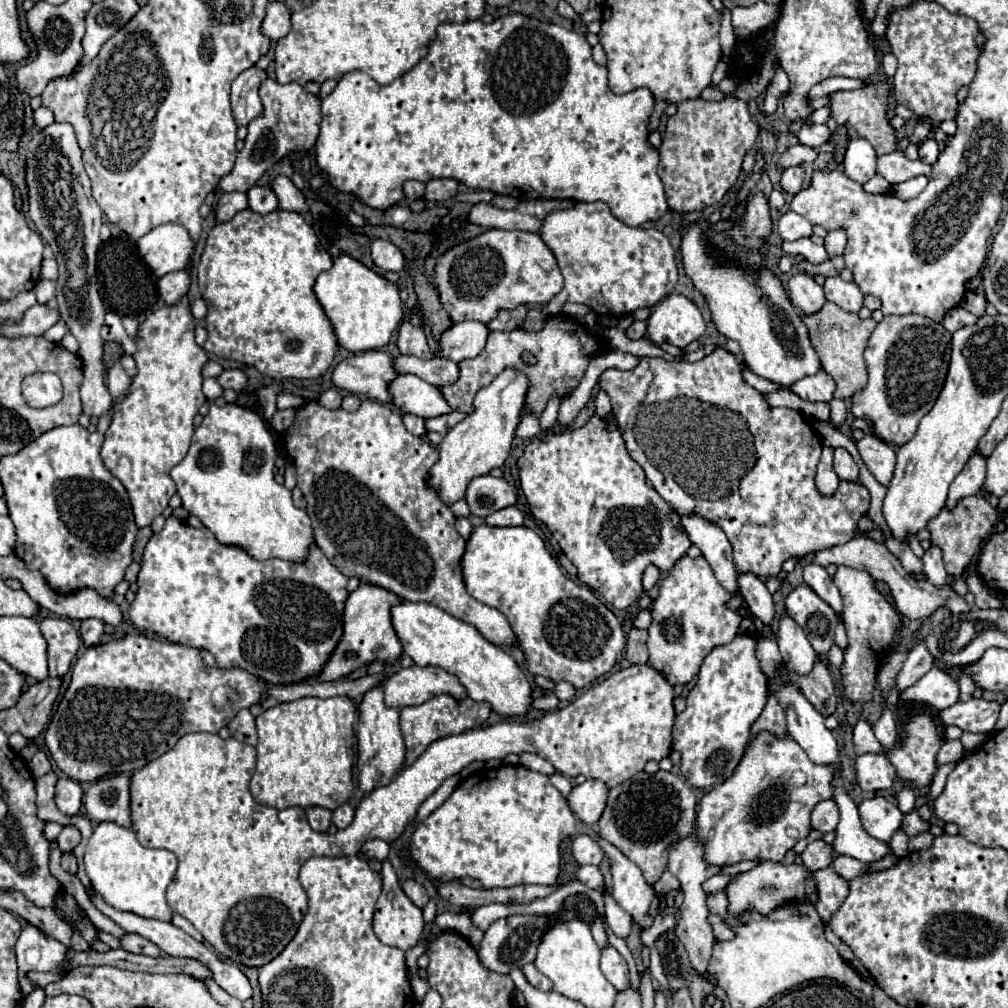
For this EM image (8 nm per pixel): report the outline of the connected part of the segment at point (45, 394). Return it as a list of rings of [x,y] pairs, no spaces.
[[[33,373],[23,379],[23,397],[31,407],[51,407],[63,399],[61,379],[55,373]]]

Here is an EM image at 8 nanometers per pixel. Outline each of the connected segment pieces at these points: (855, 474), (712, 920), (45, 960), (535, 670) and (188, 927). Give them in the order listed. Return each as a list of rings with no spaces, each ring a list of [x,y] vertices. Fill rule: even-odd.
[[[837,447],[835,449],[835,473],[839,479],[847,479],[847,481],[859,481],[859,467],[857,463],[853,461],[853,457]]]
[[[709,913],[709,925],[713,929],[713,935],[715,935],[715,941],[729,941],[729,939],[735,939],[735,933],[731,929],[731,925],[727,921],[723,921],[719,915],[715,913]]]
[[[27,925],[21,931],[15,951],[23,998],[36,988],[36,985],[27,979],[27,971],[57,971],[65,959],[65,945],[53,941],[49,935],[45,935],[33,925]]]
[[[477,527],[467,541],[461,567],[471,597],[505,613],[513,631],[517,633],[521,651],[525,653],[527,669],[533,675],[549,677],[555,683],[569,681],[575,685],[575,689],[585,689],[591,687],[601,675],[609,673],[621,659],[625,649],[625,633],[619,619],[603,601],[595,597],[589,587],[577,585],[563,575],[559,563],[545,549],[543,539],[529,527]]]
[[[175,915],[175,917],[173,917],[173,925],[181,927],[183,931],[187,931],[187,933],[189,933],[193,939],[199,939],[199,941],[203,941],[201,933],[199,933],[199,931],[197,931],[197,929],[195,929],[195,927],[193,927],[193,925],[187,921],[187,919],[183,919],[181,915]]]

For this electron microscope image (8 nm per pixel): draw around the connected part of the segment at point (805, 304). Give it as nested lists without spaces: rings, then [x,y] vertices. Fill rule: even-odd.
[[[797,273],[789,279],[787,285],[789,297],[793,301],[795,307],[801,309],[803,315],[813,315],[817,313],[823,305],[825,305],[825,295],[823,295],[823,287],[819,287],[811,275],[807,273]]]

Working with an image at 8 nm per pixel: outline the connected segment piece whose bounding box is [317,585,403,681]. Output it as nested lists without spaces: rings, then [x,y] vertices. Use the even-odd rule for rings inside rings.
[[[359,585],[349,595],[347,605],[345,605],[345,613],[343,613],[345,623],[343,623],[341,643],[337,645],[335,653],[331,655],[329,663],[325,665],[325,669],[317,677],[317,681],[337,681],[337,679],[349,675],[351,671],[355,671],[357,667],[371,663],[375,659],[383,659],[387,665],[395,663],[403,655],[403,649],[401,649],[399,637],[391,623],[391,607],[397,605],[399,601],[401,599],[393,591],[375,587],[375,585]]]

